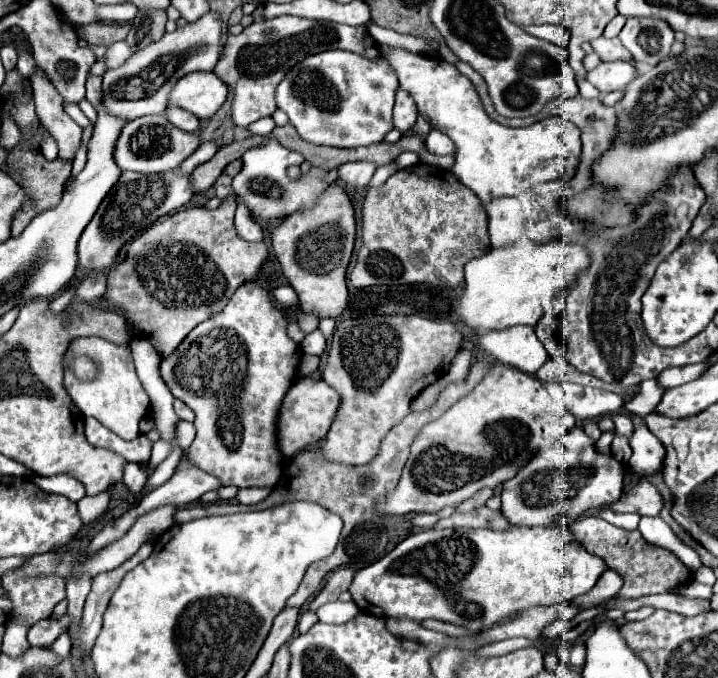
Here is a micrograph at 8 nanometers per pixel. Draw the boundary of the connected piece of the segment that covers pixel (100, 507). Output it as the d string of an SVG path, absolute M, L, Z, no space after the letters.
M101 492L97 496L85 496L77 502L79 506L79 514L81 518L85 518L83 522L93 522L95 518L99 518L107 506L109 506L109 494L107 492Z

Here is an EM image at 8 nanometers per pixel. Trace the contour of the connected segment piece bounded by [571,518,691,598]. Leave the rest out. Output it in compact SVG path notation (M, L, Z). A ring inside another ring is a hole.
M585 518L581 522L575 522L571 530L589 554L599 556L603 562L607 562L611 570L621 574L623 588L619 590L619 598L641 598L647 594L673 592L677 586L691 580L691 574L673 552L647 544L641 538L639 530L623 530L623 528L611 526L601 518Z

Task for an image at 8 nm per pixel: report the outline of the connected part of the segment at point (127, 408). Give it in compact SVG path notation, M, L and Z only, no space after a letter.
M77 338L67 350L69 356L75 354L87 354L95 360L97 364L97 380L91 382L81 382L73 376L73 372L68 368L64 369L64 386L74 404L81 410L84 417L97 418L103 426L113 430L117 436L123 440L133 440L139 436L139 422L141 418L147 416L149 412L149 396L143 390L137 374L135 374L135 364L131 356L131 348L127 346L117 346L105 338Z

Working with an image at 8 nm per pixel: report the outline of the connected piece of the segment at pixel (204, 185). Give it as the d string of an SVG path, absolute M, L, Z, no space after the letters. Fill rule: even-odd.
M251 136L247 140L231 142L229 146L223 146L221 150L217 150L217 154L209 162L205 162L205 164L201 164L193 170L193 174L189 178L191 186L193 186L193 192L197 194L197 192L205 192L207 188L211 188L229 162L240 159L249 148L259 146L263 142L265 142L263 136Z

